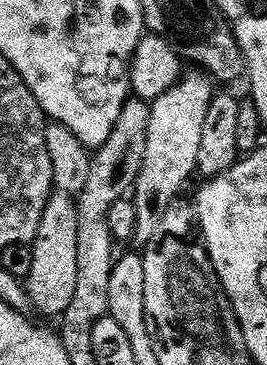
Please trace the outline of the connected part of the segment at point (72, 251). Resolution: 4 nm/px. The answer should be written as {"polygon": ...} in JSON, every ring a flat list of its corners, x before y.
{"polygon":[[64,194,50,196,31,245,31,274,23,282,32,311,59,318,67,306,71,306,71,297,75,294,75,277,79,270,78,240,79,224,74,197]]}

